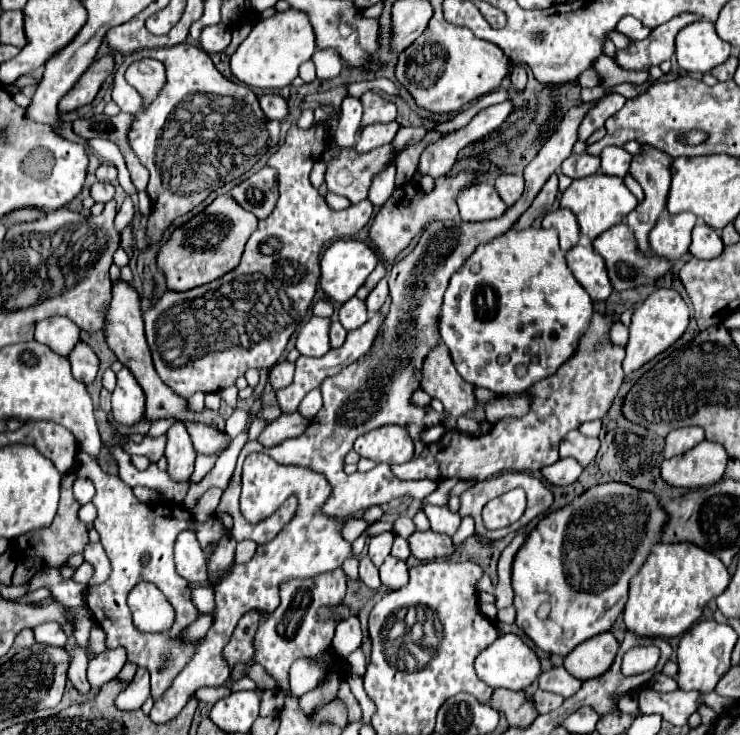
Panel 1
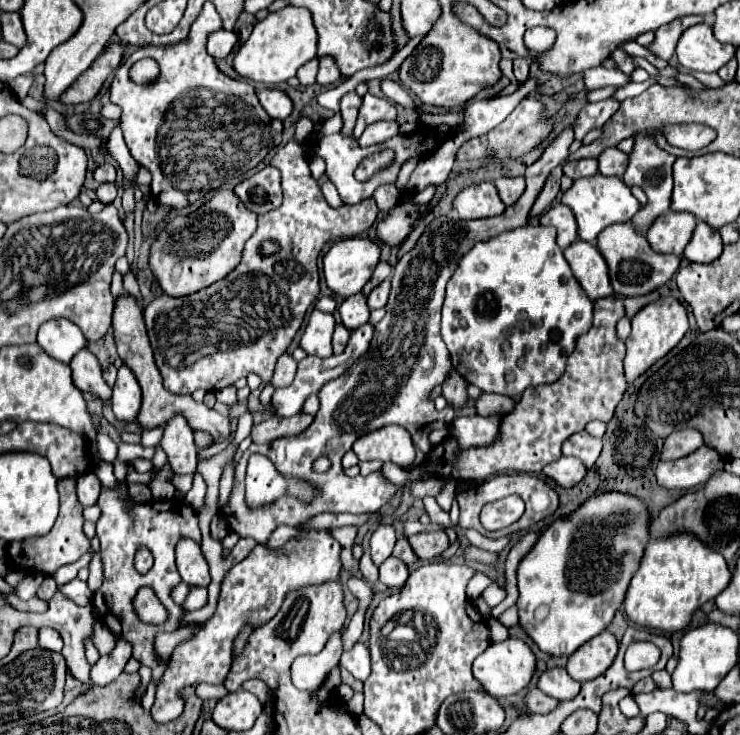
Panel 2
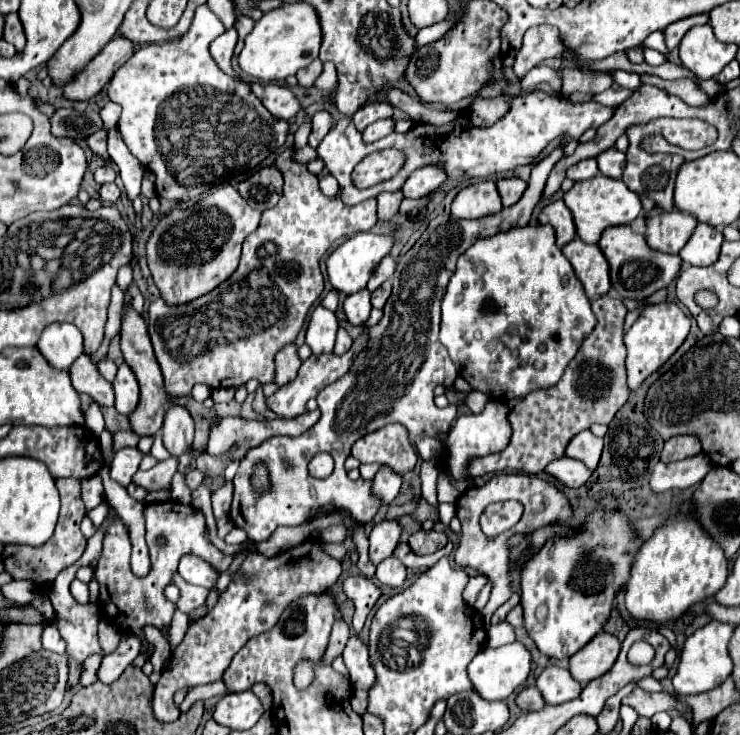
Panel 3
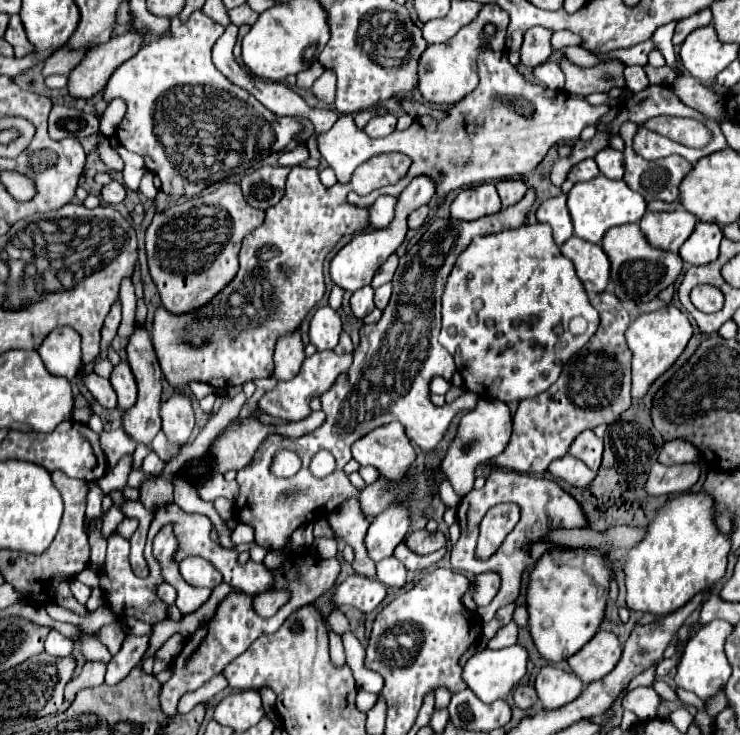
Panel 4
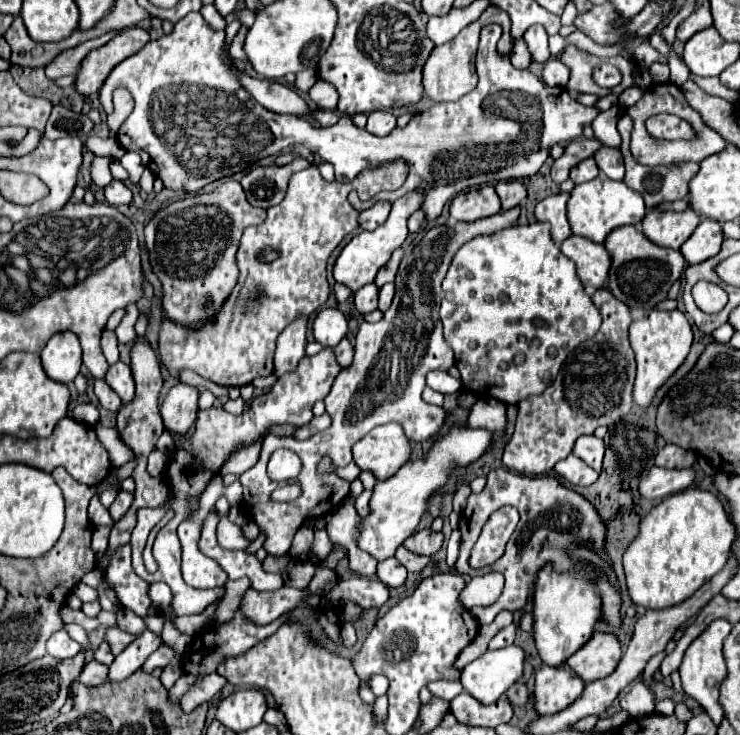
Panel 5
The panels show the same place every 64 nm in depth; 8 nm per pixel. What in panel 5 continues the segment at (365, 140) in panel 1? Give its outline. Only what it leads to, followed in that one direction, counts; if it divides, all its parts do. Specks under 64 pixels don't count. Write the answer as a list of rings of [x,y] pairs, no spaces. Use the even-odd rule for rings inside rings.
[[[370,112],[366,130],[376,136],[386,136],[396,128],[396,116],[392,112]]]

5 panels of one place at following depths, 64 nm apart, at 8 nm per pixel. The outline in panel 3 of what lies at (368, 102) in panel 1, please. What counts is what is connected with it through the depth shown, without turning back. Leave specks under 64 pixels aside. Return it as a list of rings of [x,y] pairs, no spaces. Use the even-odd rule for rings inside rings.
[[[370,102],[364,108],[360,108],[352,120],[356,129],[363,132],[368,124],[372,124],[380,118],[390,118],[390,116],[392,116],[392,106],[388,102]]]

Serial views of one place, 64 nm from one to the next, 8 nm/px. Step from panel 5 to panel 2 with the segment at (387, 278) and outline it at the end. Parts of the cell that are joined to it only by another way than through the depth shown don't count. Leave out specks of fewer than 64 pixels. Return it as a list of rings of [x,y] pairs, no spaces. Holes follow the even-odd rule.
[[[380,260],[378,266],[376,266],[376,270],[374,270],[374,274],[372,274],[372,278],[366,282],[366,286],[364,286],[362,292],[368,296],[382,280],[386,280],[390,276],[390,272],[392,272],[392,266],[388,264],[388,260]]]

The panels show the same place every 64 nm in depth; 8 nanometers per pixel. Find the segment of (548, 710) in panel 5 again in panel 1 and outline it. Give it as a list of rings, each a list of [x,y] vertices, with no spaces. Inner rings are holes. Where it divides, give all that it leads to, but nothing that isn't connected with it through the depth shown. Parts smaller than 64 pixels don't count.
[[[562,666],[542,672],[538,682],[540,682],[542,690],[552,692],[552,694],[560,694],[564,698],[570,698],[572,694],[576,694],[580,690],[580,686],[582,686],[582,682],[578,678],[570,676],[566,672],[566,668],[562,668]]]

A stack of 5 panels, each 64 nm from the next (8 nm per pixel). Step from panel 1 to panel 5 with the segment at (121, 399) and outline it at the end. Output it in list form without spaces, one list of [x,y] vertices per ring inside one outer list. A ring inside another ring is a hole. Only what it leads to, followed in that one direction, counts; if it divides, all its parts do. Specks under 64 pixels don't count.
[[[118,360],[116,364],[112,364],[108,368],[104,380],[122,398],[124,404],[128,404],[134,398],[134,378],[132,378],[132,370],[122,360]]]

